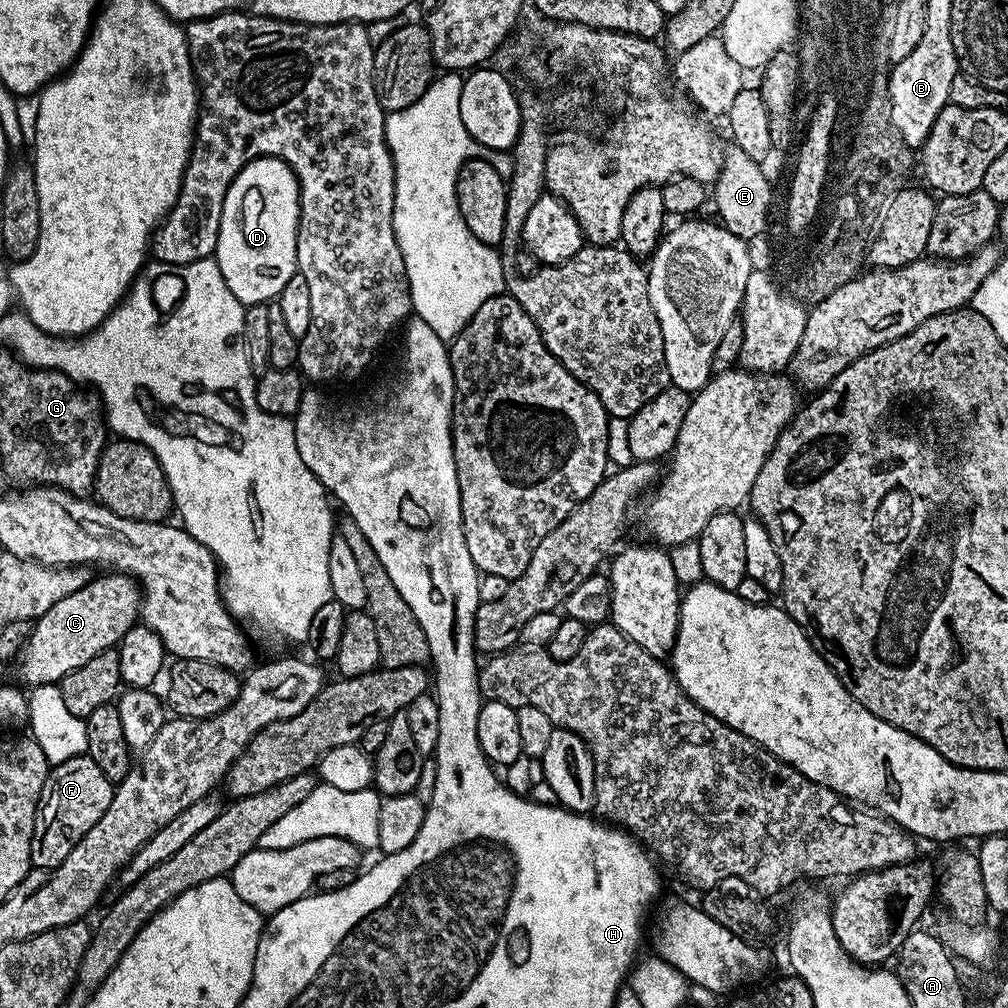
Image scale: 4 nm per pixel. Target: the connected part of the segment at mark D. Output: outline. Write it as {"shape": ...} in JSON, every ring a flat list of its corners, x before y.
{"shape":[[260,156,234,178,222,206,214,259,222,270,222,278,226,278,226,286,230,286,230,294,234,294,240,304,247,306,275,301,282,286,286,286,286,282,290,282,290,278,297,275,296,243,301,219,300,183,285,160,278,156]]}

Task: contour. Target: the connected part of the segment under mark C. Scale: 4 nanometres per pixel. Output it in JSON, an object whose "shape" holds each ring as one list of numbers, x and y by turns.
{"shape":[[115,570,109,576,97,575,62,602,54,602,46,614,32,625,32,633,18,657,20,676,28,686,59,685,60,679,78,666,86,666,94,654,116,648,120,639,137,623,142,603,142,589,133,577]]}

